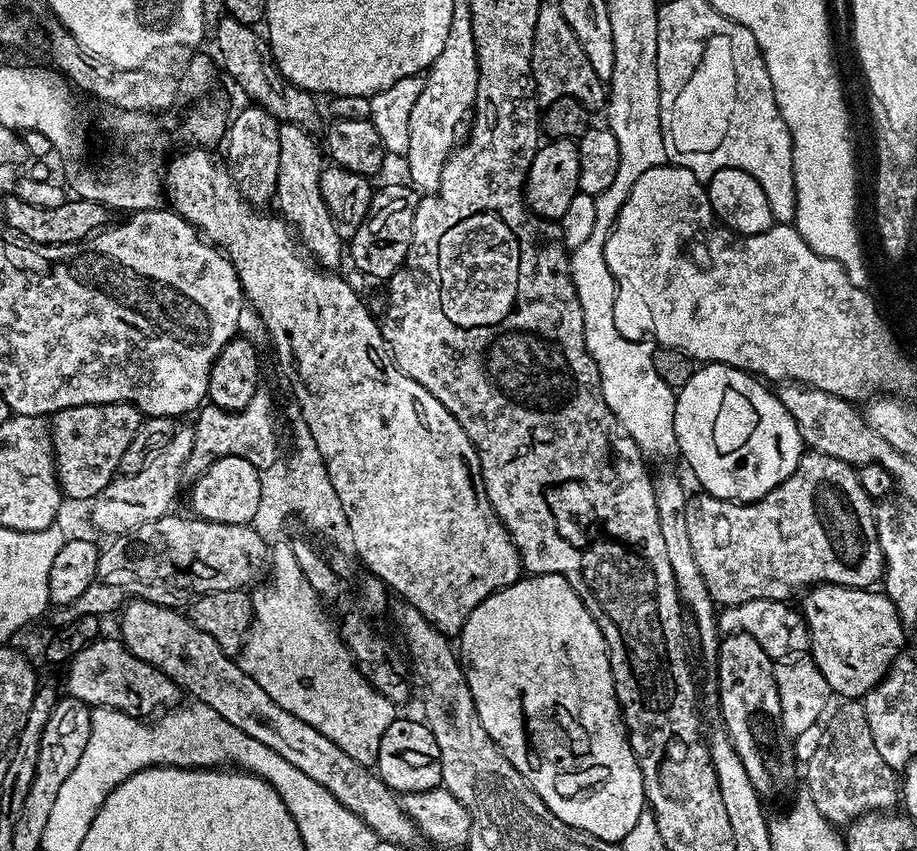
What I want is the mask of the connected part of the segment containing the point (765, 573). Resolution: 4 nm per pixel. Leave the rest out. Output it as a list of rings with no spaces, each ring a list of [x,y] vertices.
[[[805,451],[801,456],[794,474],[786,478],[770,494],[763,496],[761,500],[755,500],[753,504],[737,504],[735,500],[723,500],[707,494],[689,495],[686,514],[686,530],[690,534],[690,547],[694,550],[694,559],[698,562],[698,570],[702,570],[702,578],[706,578],[706,590],[710,590],[713,600],[720,606],[731,606],[742,602],[754,602],[755,600],[783,600],[795,594],[799,588],[811,589],[818,584],[837,584],[847,588],[867,588],[879,585],[884,578],[884,551],[880,545],[880,535],[876,533],[876,509],[872,497],[862,490],[860,485],[860,473],[853,465],[842,462],[838,458],[830,458],[821,452]]]

